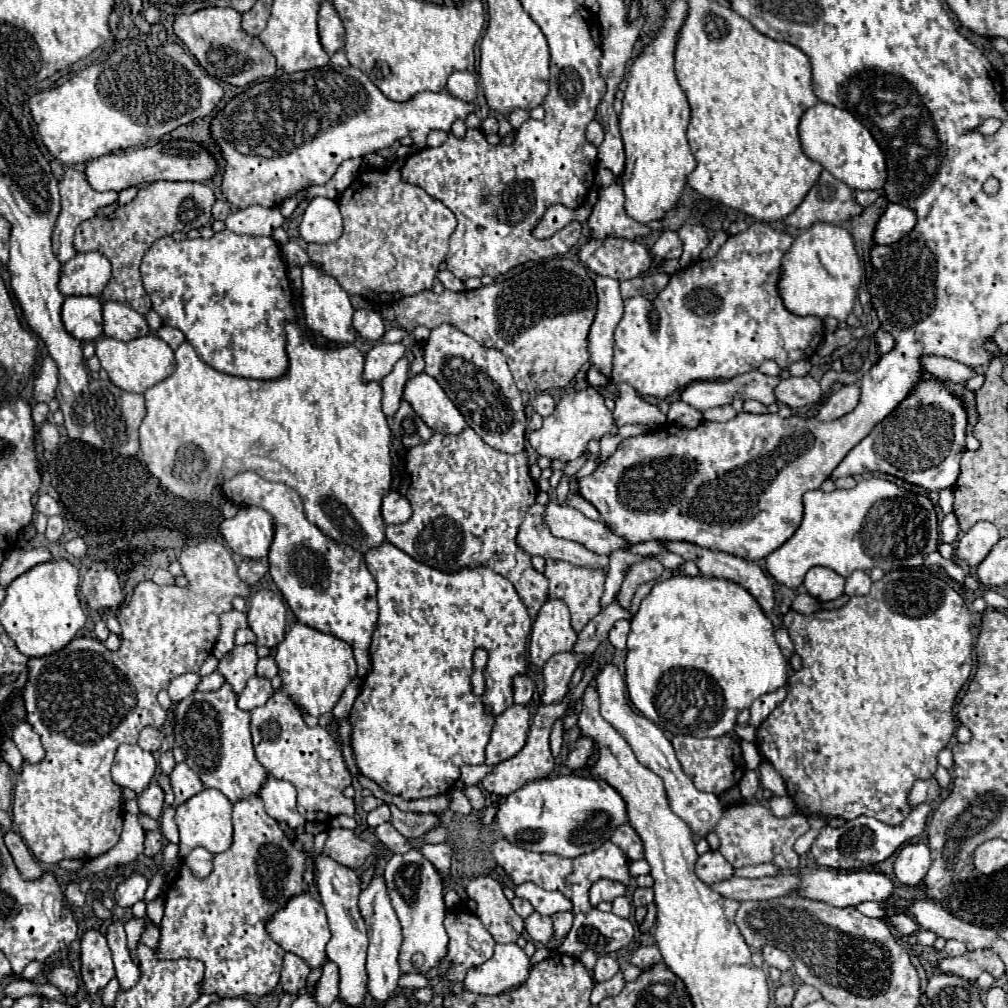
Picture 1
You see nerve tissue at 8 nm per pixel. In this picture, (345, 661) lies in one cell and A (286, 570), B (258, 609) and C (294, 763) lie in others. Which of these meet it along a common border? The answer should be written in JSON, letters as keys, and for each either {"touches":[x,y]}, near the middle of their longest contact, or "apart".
{"A":{"touches":[337,637]},"B":{"touches":[282,639]},"C":{"touches":[287,695]}}

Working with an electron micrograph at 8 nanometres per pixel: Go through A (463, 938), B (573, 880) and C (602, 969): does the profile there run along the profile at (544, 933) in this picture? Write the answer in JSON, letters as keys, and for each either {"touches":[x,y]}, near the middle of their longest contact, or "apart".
{"A":"apart","B":"apart","C":"apart"}

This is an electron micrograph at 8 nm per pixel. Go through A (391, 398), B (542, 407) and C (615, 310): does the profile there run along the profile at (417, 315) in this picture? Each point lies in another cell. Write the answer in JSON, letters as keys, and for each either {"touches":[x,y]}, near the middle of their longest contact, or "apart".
{"A":"apart","B":{"touches":[541,391]},"C":{"touches":[593,318]}}

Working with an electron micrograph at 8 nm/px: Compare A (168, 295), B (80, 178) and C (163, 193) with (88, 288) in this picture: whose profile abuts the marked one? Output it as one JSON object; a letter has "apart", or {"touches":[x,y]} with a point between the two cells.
{"A":"apart","B":{"touches":[69,258]},"C":{"touches":[106,258]}}

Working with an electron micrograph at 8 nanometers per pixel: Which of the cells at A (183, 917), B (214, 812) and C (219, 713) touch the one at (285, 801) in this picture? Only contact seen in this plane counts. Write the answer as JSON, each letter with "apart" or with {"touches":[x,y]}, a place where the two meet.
{"A":{"touches":[265,810]},"B":"apart","C":{"touches":[262,784]}}

